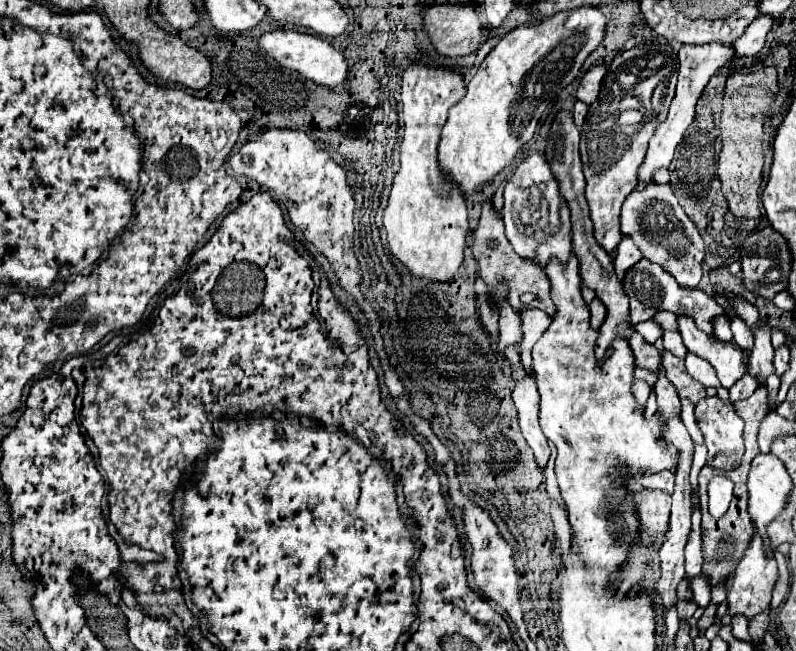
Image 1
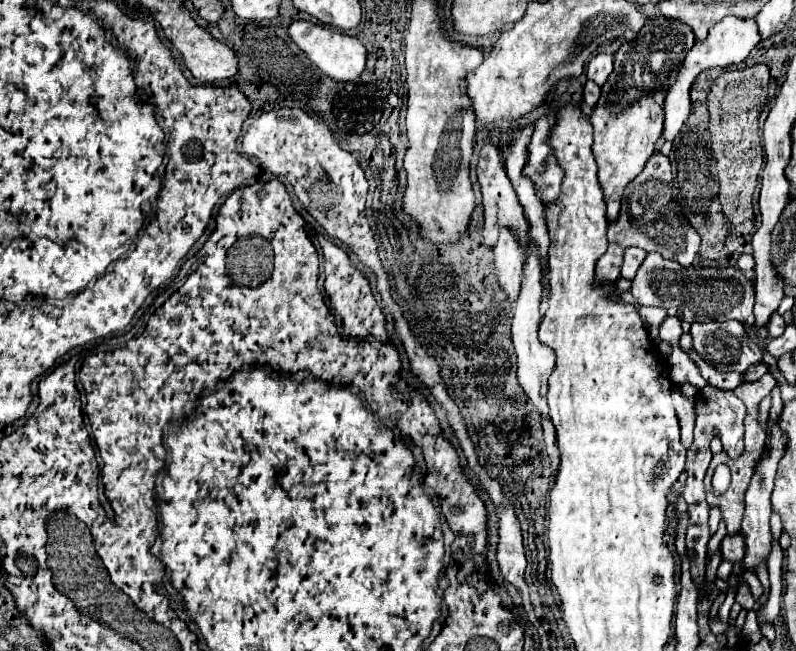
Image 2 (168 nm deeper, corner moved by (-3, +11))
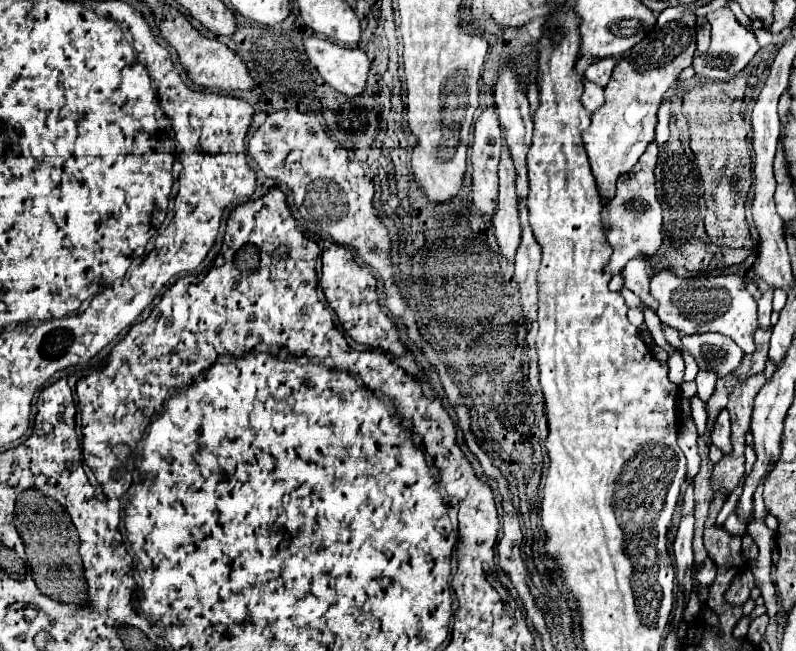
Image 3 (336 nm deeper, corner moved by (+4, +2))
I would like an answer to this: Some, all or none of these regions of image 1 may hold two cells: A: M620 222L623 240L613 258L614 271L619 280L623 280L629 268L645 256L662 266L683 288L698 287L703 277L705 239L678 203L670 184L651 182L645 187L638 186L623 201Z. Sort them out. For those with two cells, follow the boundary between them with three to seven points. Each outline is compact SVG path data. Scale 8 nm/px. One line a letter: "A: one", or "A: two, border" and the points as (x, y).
A: two, border (623, 235), (627, 234), (644, 255)

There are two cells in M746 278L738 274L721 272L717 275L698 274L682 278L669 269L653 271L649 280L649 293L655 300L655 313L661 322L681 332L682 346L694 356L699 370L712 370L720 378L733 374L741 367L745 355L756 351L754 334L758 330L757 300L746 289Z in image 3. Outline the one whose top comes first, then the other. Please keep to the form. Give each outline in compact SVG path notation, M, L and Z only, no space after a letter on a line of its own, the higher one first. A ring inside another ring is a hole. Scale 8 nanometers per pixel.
M662 269L653 271L649 280L649 293L651 299L655 300L655 313L661 322L679 330L681 335L722 334L736 342L745 355L749 355L756 351L754 334L759 325L757 300L746 289L746 281L738 274L726 272L682 278L669 269Z
M722 334L681 335L681 340L682 346L694 356L699 370L712 370L720 378L735 373L745 359L740 346Z

